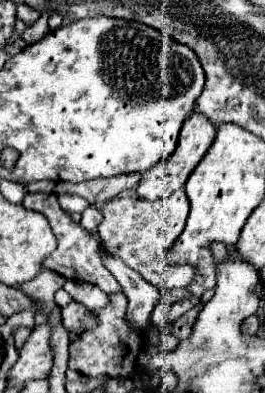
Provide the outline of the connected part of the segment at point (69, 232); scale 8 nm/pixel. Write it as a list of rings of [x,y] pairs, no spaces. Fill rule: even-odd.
[[[29,193],[29,195],[25,197],[25,203],[23,203],[23,205],[25,205],[27,209],[33,209],[33,211],[45,215],[47,221],[49,221],[49,225],[51,225],[51,229],[53,229],[53,233],[55,233],[55,237],[57,237],[57,241],[59,241],[57,249],[45,259],[45,263],[43,263],[45,269],[55,271],[55,273],[63,275],[65,279],[77,279],[77,281],[95,283],[95,285],[101,287],[105,293],[117,293],[117,291],[121,291],[121,285],[119,285],[117,279],[105,269],[105,265],[101,263],[101,257],[97,255],[97,247],[99,247],[99,245],[97,245],[97,239],[91,237],[91,235],[89,235],[85,229],[81,229],[77,223],[73,223],[73,221],[69,219],[69,215],[61,209],[61,205],[59,205],[57,199],[53,199],[51,195],[45,195],[45,193]]]

